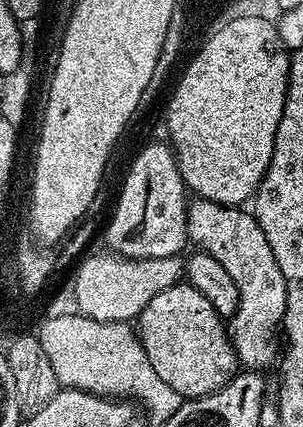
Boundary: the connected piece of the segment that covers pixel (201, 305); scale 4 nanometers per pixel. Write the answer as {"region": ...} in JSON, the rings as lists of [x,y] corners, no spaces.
{"region":[[[190,283],[175,284],[170,286],[170,290],[162,290],[162,294],[154,294],[154,298],[150,298],[138,317],[138,339],[146,350],[146,358],[150,358],[150,366],[154,366],[154,374],[158,374],[166,386],[178,390],[181,398],[214,394],[237,375],[236,351],[232,349],[232,337],[225,321]]]}

